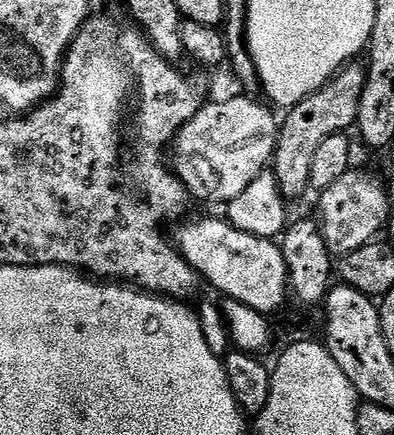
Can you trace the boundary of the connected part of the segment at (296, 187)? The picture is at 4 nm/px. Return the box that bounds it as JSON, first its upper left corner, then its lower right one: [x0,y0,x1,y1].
[270,62,368,202]

